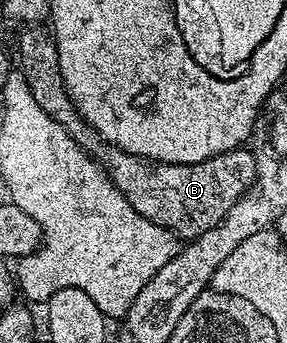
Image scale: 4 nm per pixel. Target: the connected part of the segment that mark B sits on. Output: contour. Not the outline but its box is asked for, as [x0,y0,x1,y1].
[18,27,256,239]

